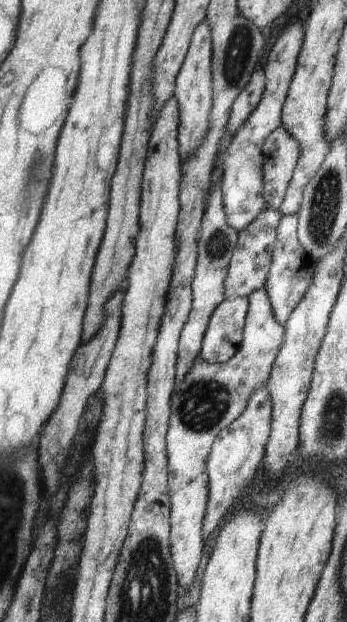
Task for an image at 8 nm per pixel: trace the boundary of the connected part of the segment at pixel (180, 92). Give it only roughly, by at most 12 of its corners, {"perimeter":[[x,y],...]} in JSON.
{"perimeter":[[207,18],[177,78],[184,163],[211,130],[214,62]]}

